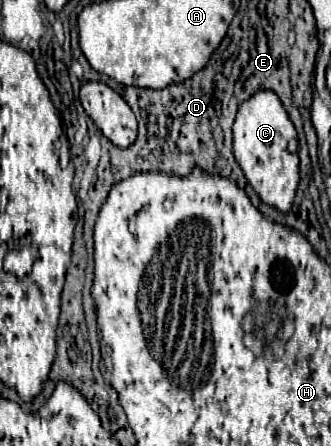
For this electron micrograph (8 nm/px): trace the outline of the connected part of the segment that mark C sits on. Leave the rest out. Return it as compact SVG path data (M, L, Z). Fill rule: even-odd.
M260 91L244 101L234 121L234 157L244 171L246 181L262 199L262 203L288 213L298 187L298 155L286 151L288 141L296 137L294 125L290 123L280 99L272 91Z

